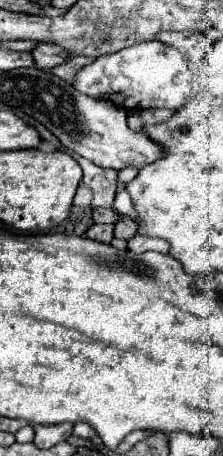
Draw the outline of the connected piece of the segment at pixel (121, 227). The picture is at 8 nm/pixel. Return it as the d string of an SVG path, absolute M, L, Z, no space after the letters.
M123 217L123 219L115 225L115 237L119 237L119 239L129 241L135 233L137 233L137 223L131 221L129 217Z

